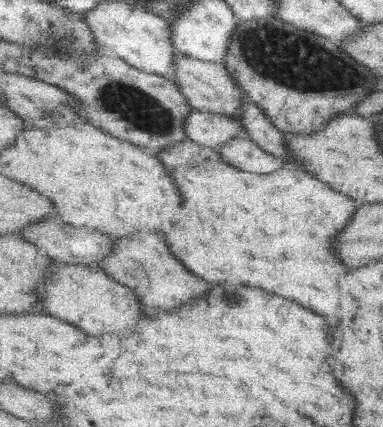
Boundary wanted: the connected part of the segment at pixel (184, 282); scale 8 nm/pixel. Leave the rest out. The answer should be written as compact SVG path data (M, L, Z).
M140 233L140 237L136 235L134 239L116 239L112 254L99 263L98 269L107 273L108 277L131 287L146 307L176 310L189 301L203 298L212 289L210 283L192 275L184 265L180 265L172 249L166 245L164 235L154 233Z

